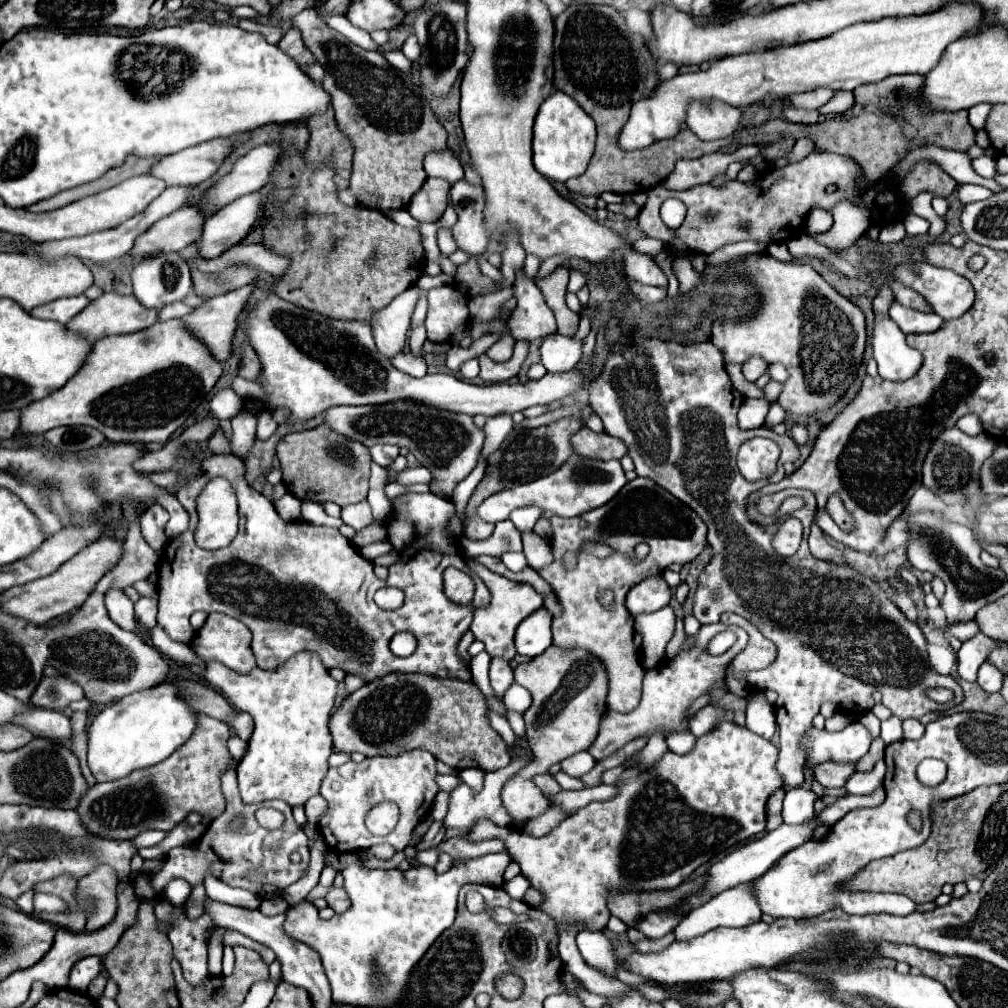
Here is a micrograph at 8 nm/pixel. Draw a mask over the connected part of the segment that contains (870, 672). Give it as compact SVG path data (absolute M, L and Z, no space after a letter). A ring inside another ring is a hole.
M646 338L636 342L634 346L620 346L606 360L602 374L590 384L590 408L602 418L606 434L620 438L624 440L624 444L628 444L628 456L634 460L636 474L650 478L664 490L672 492L672 496L690 506L708 528L708 544L714 554L698 580L698 590L694 596L694 616L700 620L700 624L712 624L718 622L722 612L734 612L750 620L764 636L768 636L768 640L778 646L778 656L768 668L760 672L748 672L746 676L748 684L754 690L766 688L778 692L774 712L780 726L780 758L776 768L784 780L784 786L796 788L804 782L802 768L805 765L805 752L801 746L802 738L808 734L808 728L812 728L814 716L824 702L834 702L842 712L868 712L874 706L872 694L880 692L882 704L890 708L894 716L906 720L922 718L926 712L940 710L940 704L926 696L928 688L950 688L954 692L952 704L960 704L964 700L964 694L960 684L952 676L942 676L932 670L922 630L898 610L898 606L886 596L884 590L876 586L872 578L852 568L840 568L832 562L816 560L810 554L808 536L817 510L812 492L806 492L806 496L802 496L804 506L790 514L798 518L804 526L800 550L790 558L782 558L772 550L770 538L776 532L778 522L772 526L752 522L746 514L746 500L752 492L760 490L760 486L764 488L768 482L778 482L778 474L784 474L782 464L794 462L800 452L798 444L788 434L780 436L766 428L748 432L738 430L736 412L738 402L742 400L742 394L734 390L730 376L724 368L722 352L712 342L682 346L676 342ZM688 414L690 424L684 424L684 418L688 418ZM750 436L770 438L782 450L782 460L778 460L776 474L756 484L748 484L736 468L736 452L740 444L744 444Z

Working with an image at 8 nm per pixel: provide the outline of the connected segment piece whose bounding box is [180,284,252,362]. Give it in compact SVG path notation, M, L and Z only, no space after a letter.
M242 286L238 290L232 290L228 294L222 294L222 296L216 296L216 298L210 298L206 300L204 304L200 304L198 308L194 308L190 314L182 316L180 320L184 322L184 326L190 330L190 334L198 336L198 340L202 344L206 344L206 348L212 352L212 356L218 360L218 362L224 362L228 356L230 356L230 346L232 346L232 336L234 336L234 330L236 330L236 318L240 314L240 310L244 308L248 296L252 292L252 286Z

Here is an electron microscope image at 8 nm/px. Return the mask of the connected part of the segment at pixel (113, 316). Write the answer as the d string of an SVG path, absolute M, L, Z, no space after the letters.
M110 292L110 294L102 294L100 298L92 300L82 312L78 312L78 316L74 316L66 324L66 330L72 330L72 332L88 338L90 342L94 342L104 336L118 336L118 334L132 334L132 332L146 330L156 322L156 314L158 314L158 310L144 308L142 304L138 304L138 300L134 296L120 296L120 294Z

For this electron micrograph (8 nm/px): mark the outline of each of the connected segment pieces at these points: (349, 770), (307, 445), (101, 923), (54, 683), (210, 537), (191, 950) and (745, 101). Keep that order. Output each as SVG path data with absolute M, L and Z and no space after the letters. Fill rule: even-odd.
M408 750L402 752L400 756L374 756L362 762L346 762L338 766L336 772L328 770L320 786L320 794L328 802L328 810L320 818L320 832L328 848L340 854L340 852L358 852L370 848L372 844L388 842L396 850L404 850L410 844L412 830L428 814L432 800L440 790L434 780L436 776L438 776L436 758L426 750ZM368 792L372 792L372 798L366 798ZM380 802L394 802L396 806L400 806L398 824L394 832L390 832L388 836L374 836L364 824L368 810Z
M326 424L284 436L276 446L276 456L280 460L284 486L300 500L336 502L338 506L346 506L364 500L368 494L372 462L368 448L356 440L348 440L338 432L332 432Z
M100 866L92 870L88 876L80 878L80 900L88 902L94 900L94 906L90 908L88 932L96 932L110 924L116 916L116 870L108 866Z
M58 672L56 676L48 676L40 680L40 684L30 696L30 704L46 710L62 710L72 700L80 700L80 698L84 698L82 688L76 682L72 682L68 676Z
M210 480L196 498L198 526L194 532L196 544L206 550L228 546L238 532L236 492L228 480Z
M162 898L156 906L154 906L154 912L156 912L156 918L160 922L166 922L168 924L168 940L172 942L172 948L174 948L174 958L180 962L182 966L182 972L184 972L184 978L188 978L188 982L192 986L200 986L206 978L208 978L208 970L206 970L206 960L208 960L208 932L212 932L212 928L216 928L212 916L208 914L202 914L200 918L196 920L188 920L182 910L174 908L166 898Z
M948 4L932 14L860 22L834 32L828 38L796 46L726 56L724 60L712 62L708 70L680 72L674 78L660 82L652 90L652 96L632 104L628 122L618 136L618 148L632 152L648 148L656 140L668 140L680 134L680 128L686 126L686 108L696 100L702 104L720 100L724 104L744 108L764 102L766 98L784 100L792 94L812 92L816 88L856 90L860 84L880 82L892 74L928 74L938 64L950 42L980 24L982 10L978 4Z

